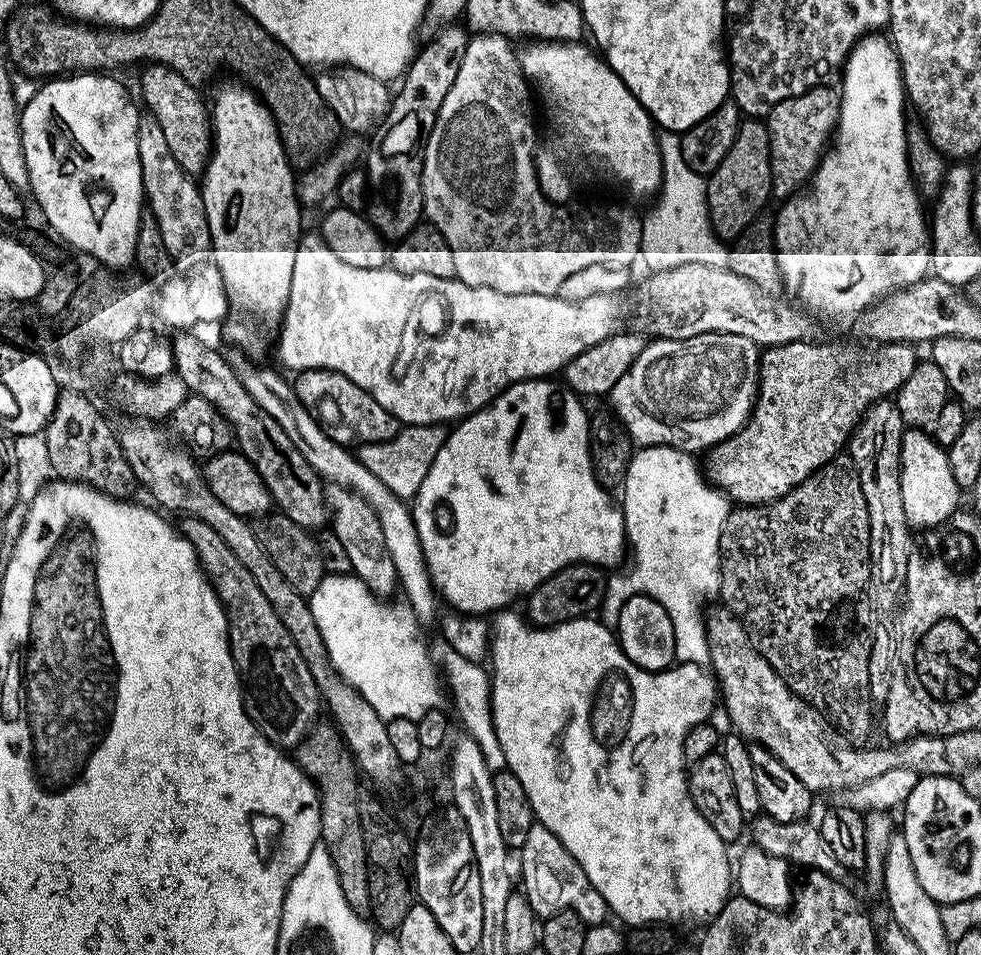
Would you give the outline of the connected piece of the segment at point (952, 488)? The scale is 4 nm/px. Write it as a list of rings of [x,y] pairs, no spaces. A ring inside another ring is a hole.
[[[919,430],[905,431],[900,455],[902,474],[902,507],[906,510],[909,525],[916,530],[936,530],[961,507],[962,489],[954,482],[948,453],[931,435]]]

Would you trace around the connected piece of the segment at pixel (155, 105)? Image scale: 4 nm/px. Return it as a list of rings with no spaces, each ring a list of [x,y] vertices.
[[[155,62],[147,65],[140,72],[140,92],[148,103],[147,111],[162,126],[162,134],[174,154],[174,162],[182,166],[189,176],[196,178],[203,173],[208,157],[212,151],[212,121],[206,104],[200,101],[201,89],[195,84],[186,82],[182,74],[172,68]]]

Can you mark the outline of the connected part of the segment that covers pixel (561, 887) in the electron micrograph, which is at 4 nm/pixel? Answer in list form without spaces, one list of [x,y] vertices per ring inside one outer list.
[[[533,823],[526,842],[518,849],[520,856],[520,876],[524,879],[522,891],[537,917],[553,916],[562,910],[570,910],[582,918],[586,925],[603,924],[609,919],[608,903],[594,890],[590,878],[586,878],[586,870],[578,866],[578,862],[558,842],[558,838],[546,826]]]

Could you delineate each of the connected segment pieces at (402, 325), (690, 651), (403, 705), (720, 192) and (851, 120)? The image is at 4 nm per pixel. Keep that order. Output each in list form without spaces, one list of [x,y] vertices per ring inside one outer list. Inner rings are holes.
[[[304,234],[301,235],[300,245],[296,248],[290,298],[284,311],[283,321],[278,328],[278,333],[280,332],[280,360],[286,367],[293,368],[293,373],[296,374],[306,372],[310,368],[325,368],[350,378],[350,382],[354,382],[359,388],[370,393],[374,402],[378,402],[378,406],[387,410],[401,425],[438,424],[448,426],[472,415],[480,408],[487,408],[500,393],[505,392],[512,384],[516,384],[520,380],[551,377],[564,369],[571,360],[578,358],[578,354],[582,354],[582,350],[590,350],[590,346],[598,346],[598,342],[616,335],[625,327],[624,308],[620,305],[620,299],[619,295],[607,296],[606,294],[598,294],[594,298],[586,298],[585,300],[564,300],[558,294],[555,296],[547,296],[546,294],[502,294],[498,290],[490,290],[486,286],[471,288],[470,285],[463,284],[462,281],[455,278],[439,280],[430,274],[414,274],[413,276],[398,274],[391,266],[362,270],[358,266],[350,266],[350,262],[342,262],[342,258],[338,258],[338,254],[334,254],[334,250],[330,250],[330,246],[324,241],[323,236]],[[431,296],[437,296],[444,303],[444,312],[448,315],[448,325],[445,326],[444,332],[436,333],[428,329],[427,300]]]
[[[664,444],[645,445],[639,450],[633,451],[632,458],[626,470],[626,478],[622,485],[622,493],[624,492],[624,504],[622,500],[622,511],[624,513],[624,534],[626,537],[627,547],[630,549],[630,560],[632,556],[632,569],[625,576],[608,576],[608,588],[604,592],[604,602],[599,609],[599,619],[606,627],[615,629],[618,622],[618,614],[622,610],[622,606],[632,596],[649,596],[658,601],[666,610],[666,614],[670,614],[670,622],[674,622],[674,638],[676,639],[676,660],[681,664],[698,664],[701,666],[708,664],[708,629],[706,627],[705,609],[700,609],[700,600],[704,600],[707,596],[715,597],[720,591],[720,535],[722,534],[722,526],[726,522],[730,511],[730,501],[727,496],[718,488],[712,487],[708,483],[705,473],[696,469],[697,457],[690,452],[684,452],[677,448],[667,448]]]
[[[328,574],[308,600],[318,622],[318,634],[326,642],[332,668],[351,688],[360,692],[384,721],[394,718],[410,718],[417,721],[431,708],[440,708],[440,680],[436,677],[436,664],[428,657],[428,648],[420,637],[421,625],[407,607],[387,608],[368,591],[368,587],[351,574]]]
[[[748,118],[741,123],[734,138],[734,146],[726,158],[707,177],[708,223],[713,232],[725,242],[735,240],[750,222],[765,211],[764,203],[772,196],[772,175],[770,174],[770,140],[768,125],[763,119]]]
[[[869,34],[864,37],[864,39],[859,40],[855,46],[852,48],[851,54],[848,56],[848,61],[844,63],[842,69],[842,79],[838,84],[838,91],[840,93],[840,117],[836,123],[836,130],[834,133],[834,139],[831,141],[830,147],[825,151],[824,155],[820,157],[820,164],[816,168],[816,171],[812,173],[812,179],[808,181],[807,185],[800,189],[799,192],[794,196],[789,196],[787,200],[783,201],[779,205],[780,213],[775,213],[774,216],[774,227],[776,230],[776,257],[778,258],[778,266],[782,270],[782,278],[784,279],[784,287],[786,289],[787,295],[789,297],[795,298],[813,317],[816,316],[848,316],[851,312],[863,313],[865,310],[872,307],[873,304],[878,300],[884,299],[889,292],[897,288],[909,288],[911,284],[916,284],[919,280],[925,279],[929,275],[930,269],[932,267],[932,253],[934,251],[932,247],[932,241],[930,239],[930,220],[926,215],[926,210],[924,214],[924,208],[920,203],[922,203],[922,197],[915,184],[912,183],[912,172],[908,168],[908,130],[909,125],[904,124],[904,104],[906,108],[906,93],[904,91],[904,78],[900,74],[900,60],[896,56],[896,49],[892,47],[891,43],[887,39],[884,40],[880,34]]]

